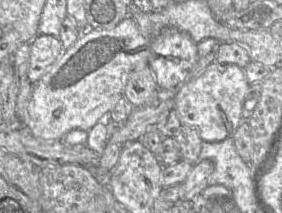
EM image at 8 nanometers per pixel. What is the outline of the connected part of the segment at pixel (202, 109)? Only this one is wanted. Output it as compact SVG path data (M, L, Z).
M215 60L203 74L180 86L175 109L181 123L194 127L206 142L219 142L233 137L243 120L243 105L249 85L244 69L236 64L222 64Z

